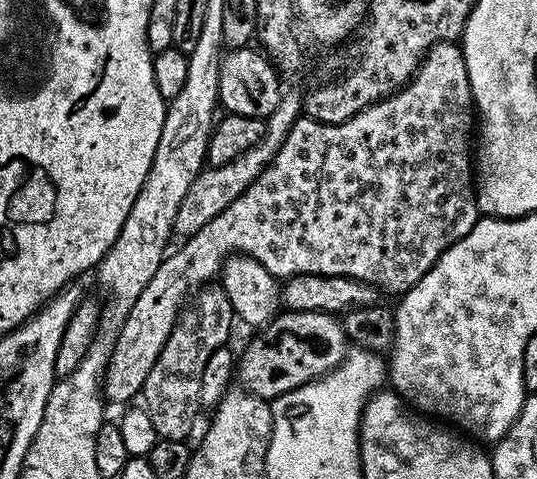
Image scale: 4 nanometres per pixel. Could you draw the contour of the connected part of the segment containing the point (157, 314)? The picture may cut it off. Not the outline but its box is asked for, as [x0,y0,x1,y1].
[107,41,481,404]

